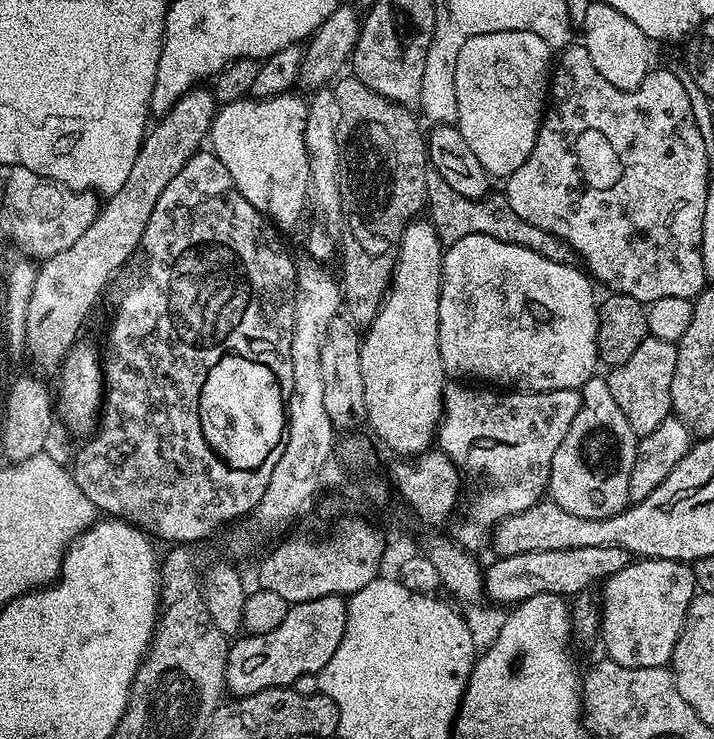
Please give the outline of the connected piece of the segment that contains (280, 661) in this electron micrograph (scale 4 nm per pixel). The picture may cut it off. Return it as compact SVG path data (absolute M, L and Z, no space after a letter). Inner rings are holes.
M323 596L289 607L286 618L270 634L241 635L231 641L224 687L233 697L258 694L258 690L287 688L302 674L319 674L334 656L346 628L345 597Z

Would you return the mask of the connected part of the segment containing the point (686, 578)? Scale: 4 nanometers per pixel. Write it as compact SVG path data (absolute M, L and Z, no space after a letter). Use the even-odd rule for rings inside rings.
M640 558L635 562L630 562L622 570L618 570L613 576L608 577L603 581L602 588L604 588L604 598L602 594L602 603L599 605L600 613L600 629L599 639L604 639L604 648L606 651L607 659L618 662L618 666L626 666L627 668L663 668L672 659L672 651L680 637L680 631L684 628L684 620L688 616L688 607L690 602L695 598L698 591L696 587L696 579L692 573L691 567L687 563L679 560L662 560L662 559L649 559Z

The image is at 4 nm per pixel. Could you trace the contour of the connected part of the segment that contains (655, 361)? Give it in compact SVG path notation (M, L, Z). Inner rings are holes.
M648 335L631 358L626 358L626 362L615 365L609 371L612 373L607 373L610 394L614 394L614 402L618 402L622 414L626 414L626 422L630 422L637 437L650 434L650 430L658 430L672 412L670 382L674 382L674 366L678 366L676 344Z

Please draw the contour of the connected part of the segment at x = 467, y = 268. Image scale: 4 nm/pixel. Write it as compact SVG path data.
M470 234L458 242L447 245L444 261L440 267L440 301L438 302L438 318L440 319L438 322L438 342L440 343L445 373L452 375L453 372L456 375L453 377L456 378L473 376L476 379L473 381L476 382L489 380L492 383L489 385L492 386L508 384L504 386L530 392L545 392L555 388L583 388L586 381L597 371L596 364L598 365L598 353L596 351L598 296L596 300L595 294L592 293L593 281L579 267L577 268L572 264L550 262L550 258L542 258L542 254L538 254L534 250L526 250L522 246L498 242L498 238L490 238L482 234Z

